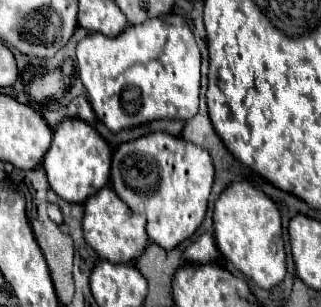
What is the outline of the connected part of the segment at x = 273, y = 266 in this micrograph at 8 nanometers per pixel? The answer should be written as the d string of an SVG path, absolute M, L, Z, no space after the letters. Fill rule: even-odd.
M248 181L230 185L214 207L214 237L220 253L262 289L272 289L286 275L282 217L274 201Z

